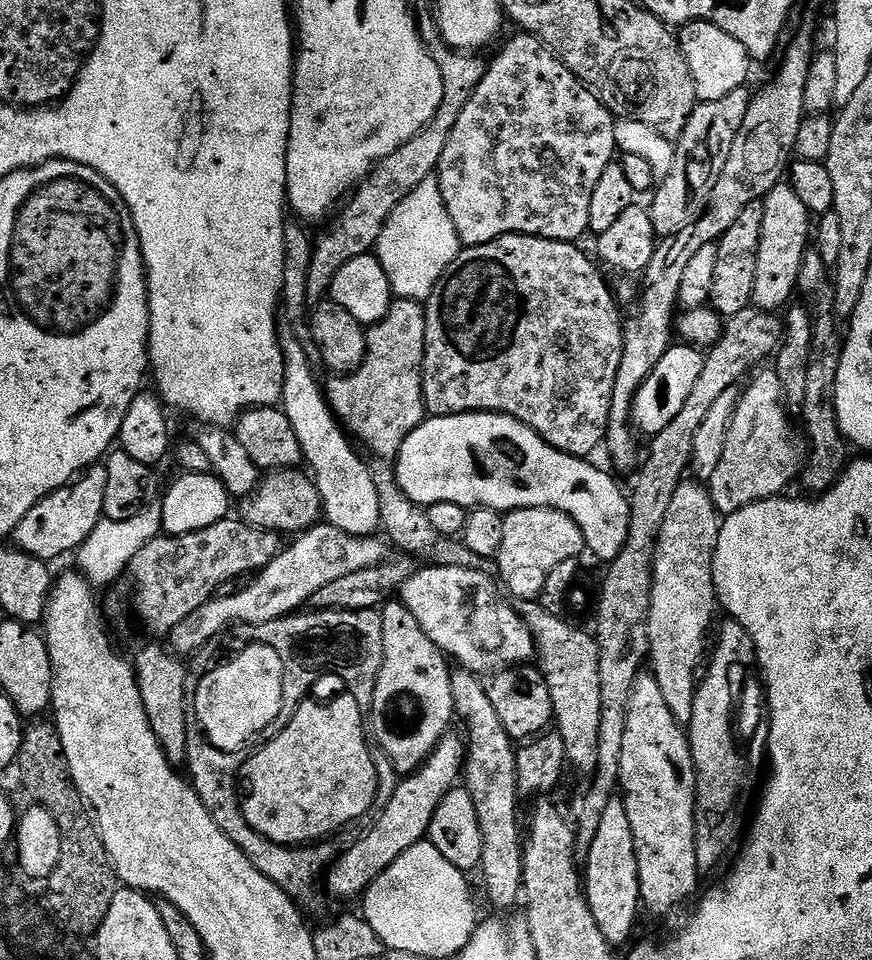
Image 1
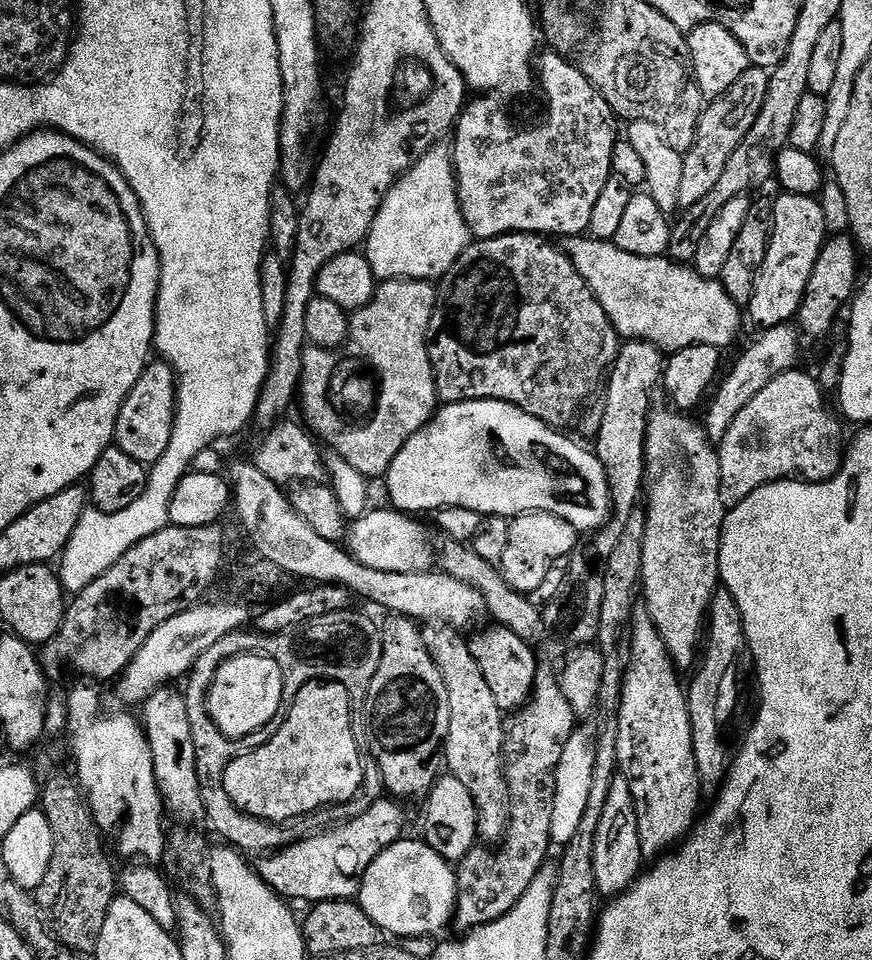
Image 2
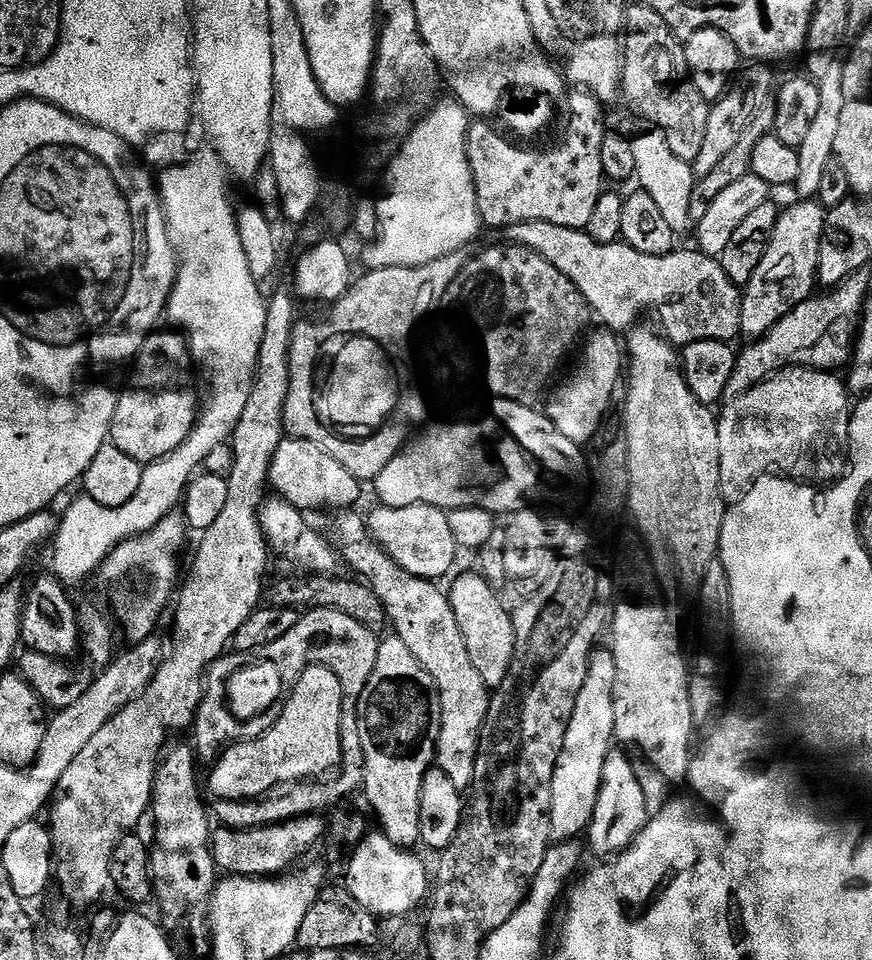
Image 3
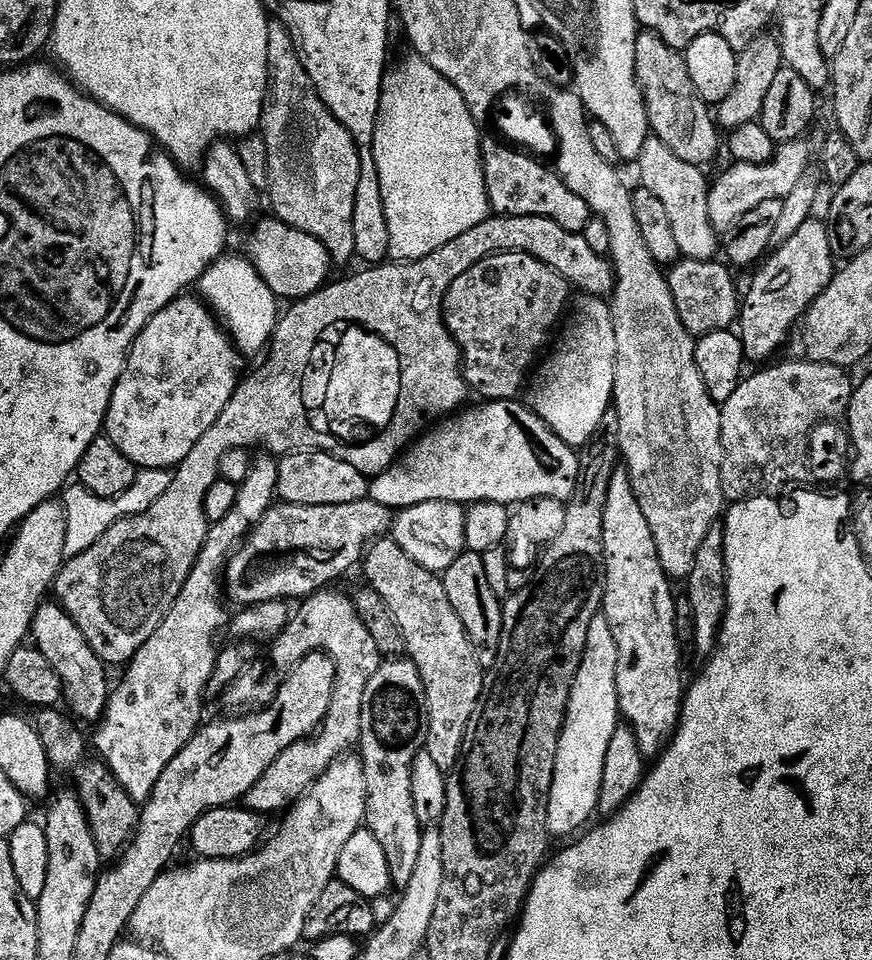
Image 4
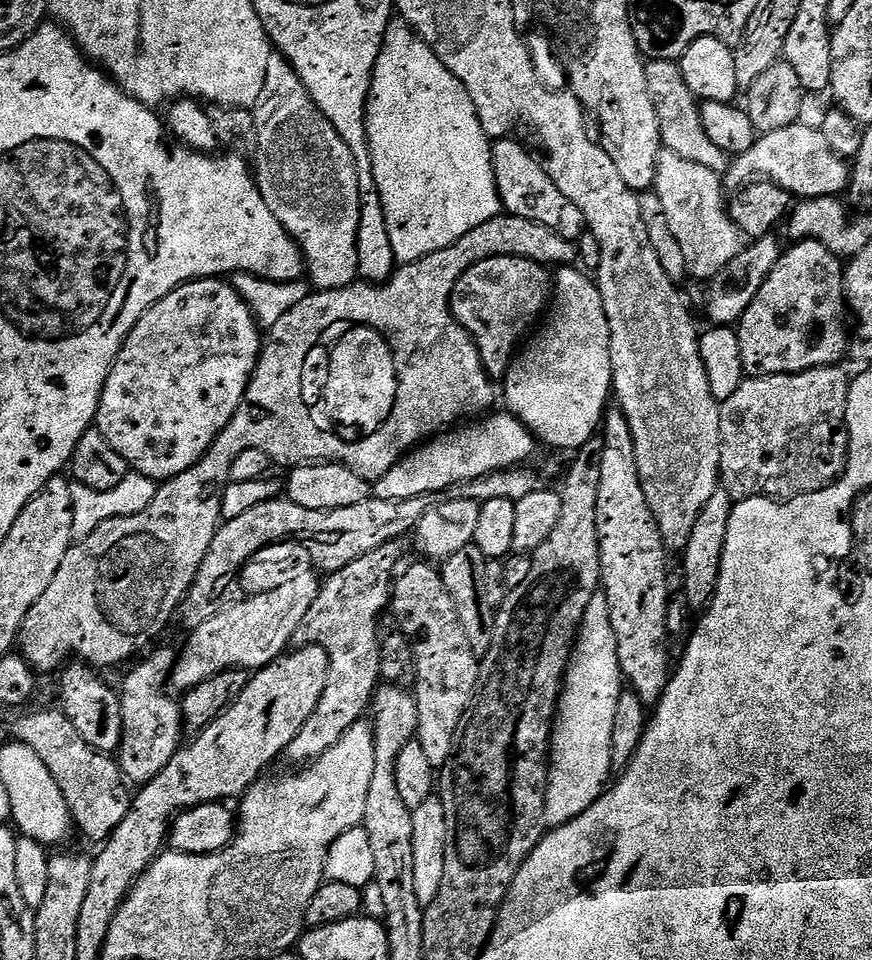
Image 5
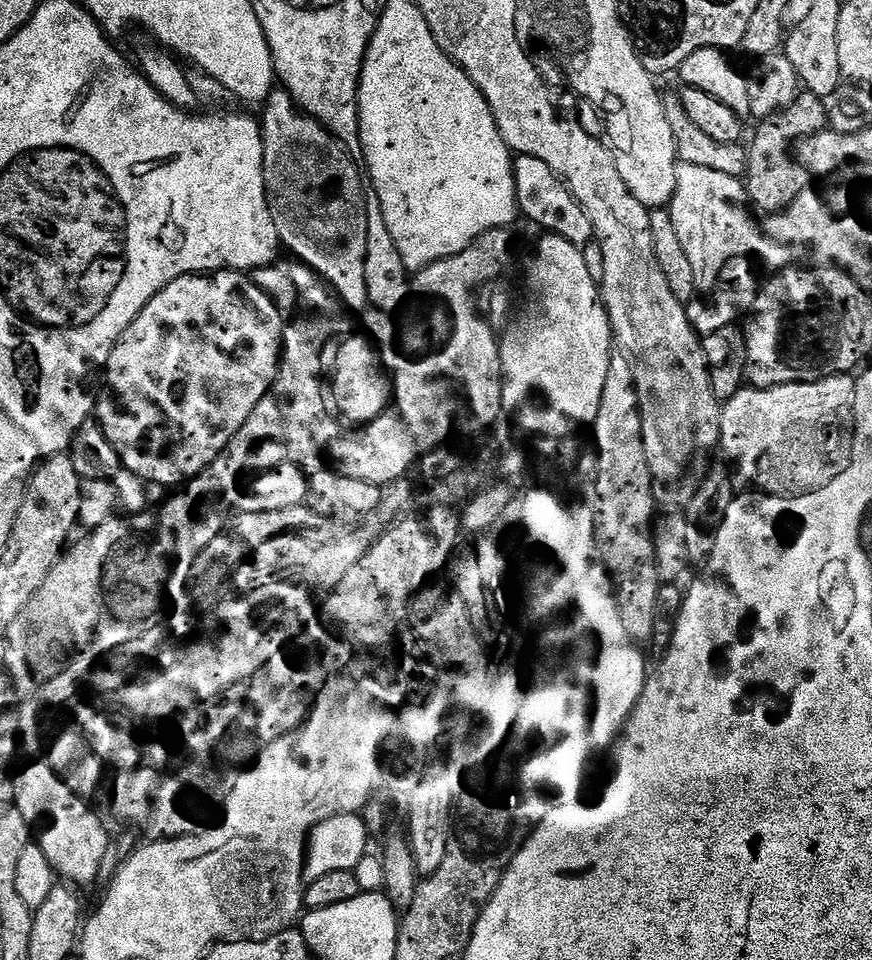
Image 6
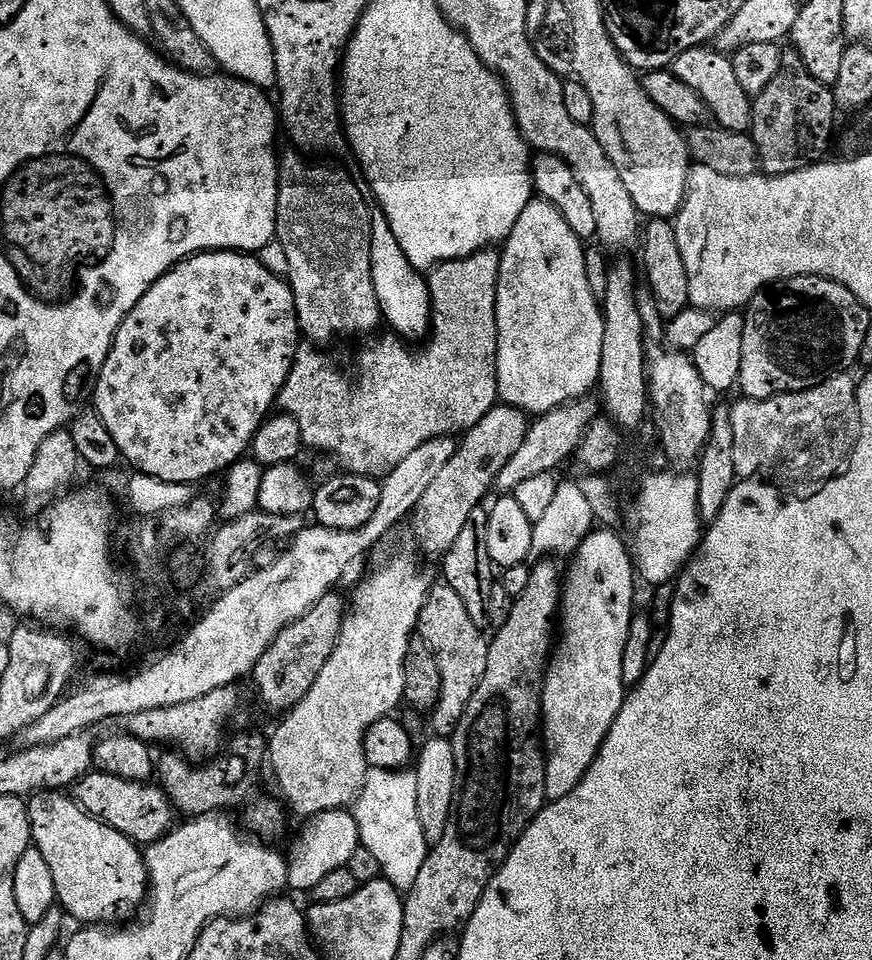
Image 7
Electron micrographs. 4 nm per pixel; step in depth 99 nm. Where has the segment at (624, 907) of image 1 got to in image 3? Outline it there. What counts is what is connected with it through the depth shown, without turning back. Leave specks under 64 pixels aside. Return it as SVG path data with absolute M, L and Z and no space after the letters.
M614 746L606 754L606 762L602 762L598 802L586 829L586 844L591 855L593 852L594 855L600 856L596 858L611 858L624 852L641 829L648 824L649 819L646 794L642 794L642 785L638 783L638 774L634 774L632 761L629 760L627 752Z

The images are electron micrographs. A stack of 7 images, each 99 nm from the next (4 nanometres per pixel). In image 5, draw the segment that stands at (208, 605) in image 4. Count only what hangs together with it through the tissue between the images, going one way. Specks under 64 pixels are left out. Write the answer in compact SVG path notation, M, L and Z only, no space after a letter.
M153 647L143 657L145 660L141 664L136 664L129 670L128 677L124 680L124 688L122 687L120 692L124 733L118 749L118 763L121 772L124 774L125 781L131 782L133 785L136 783L136 786L149 784L167 766L170 758L174 758L176 751L182 747L180 736L185 735L184 719L180 713L180 700L177 697L172 697L171 694L173 695L173 693L168 689L172 668L176 665L177 649L175 647L173 649L155 648Z

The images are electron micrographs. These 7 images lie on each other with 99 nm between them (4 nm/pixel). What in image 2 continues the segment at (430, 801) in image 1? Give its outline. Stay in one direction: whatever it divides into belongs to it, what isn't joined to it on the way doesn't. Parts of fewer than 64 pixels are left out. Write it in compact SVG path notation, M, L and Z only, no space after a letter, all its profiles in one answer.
M381 798L358 818L297 840L279 852L261 855L258 863L260 876L289 902L308 900L307 903L313 905L331 900L356 900L366 870L370 870L374 858L405 835L403 807L405 805L395 799Z

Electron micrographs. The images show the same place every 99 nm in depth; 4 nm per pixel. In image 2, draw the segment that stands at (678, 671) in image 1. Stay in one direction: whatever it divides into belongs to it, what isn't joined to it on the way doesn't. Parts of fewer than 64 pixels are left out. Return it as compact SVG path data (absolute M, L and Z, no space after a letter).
M656 408L649 415L646 430L646 534L642 546L640 578L643 607L648 609L658 634L662 634L662 642L666 642L666 650L673 664L677 669L685 670L697 663L708 607L721 583L720 531L724 528L726 509L720 493L720 453L713 441L709 440L703 423L696 421L695 424L688 417L691 415L668 408Z

